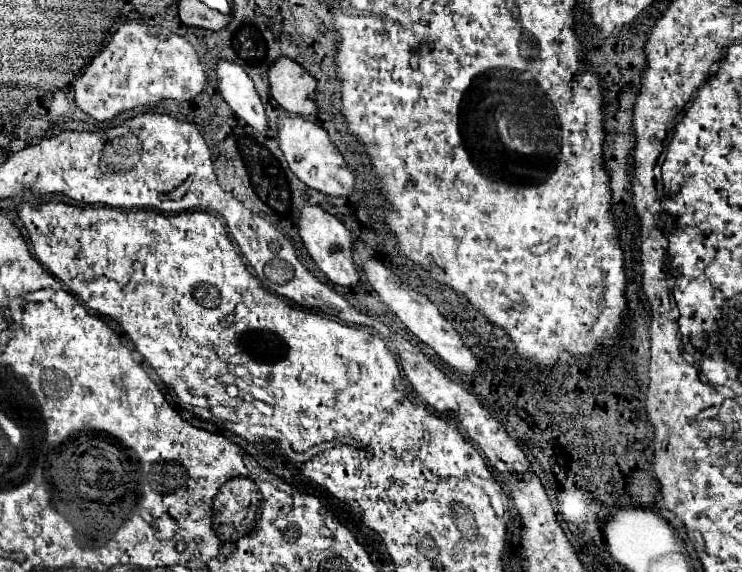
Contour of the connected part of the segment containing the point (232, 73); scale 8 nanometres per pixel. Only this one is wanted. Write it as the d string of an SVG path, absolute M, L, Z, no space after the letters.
M219 61L217 65L219 75L219 89L223 99L229 103L229 107L247 121L249 127L255 129L259 135L267 135L267 113L259 99L259 93L255 91L253 81L243 71L243 67L227 61Z

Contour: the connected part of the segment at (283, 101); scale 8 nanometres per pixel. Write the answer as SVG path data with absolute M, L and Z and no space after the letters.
M279 59L269 71L271 95L273 99L291 115L299 117L313 117L317 115L317 79L307 73L297 61L293 59Z

